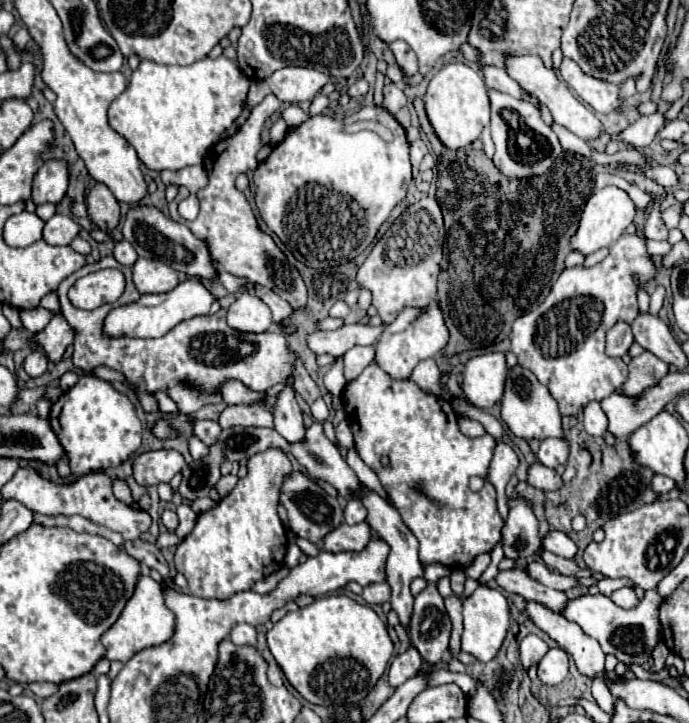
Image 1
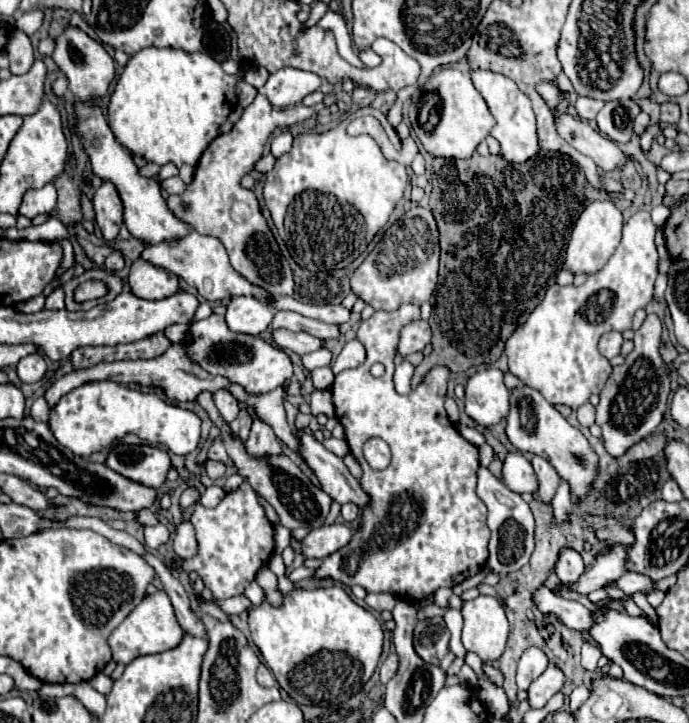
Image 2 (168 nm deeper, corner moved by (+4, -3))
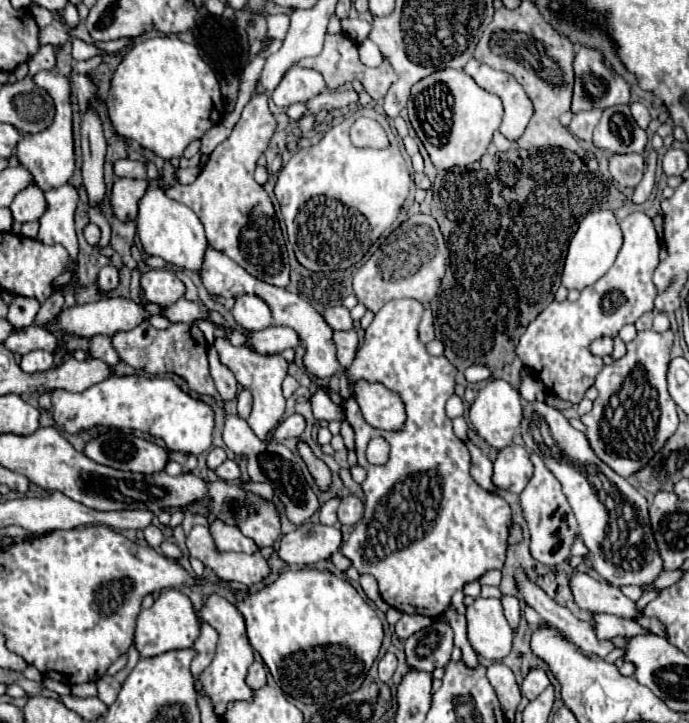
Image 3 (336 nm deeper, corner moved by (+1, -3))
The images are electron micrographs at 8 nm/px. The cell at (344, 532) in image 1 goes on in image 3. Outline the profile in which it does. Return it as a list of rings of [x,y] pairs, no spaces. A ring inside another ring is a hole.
[[[303,524],[283,534],[277,556],[289,566],[313,566],[341,548],[341,532],[335,526]]]

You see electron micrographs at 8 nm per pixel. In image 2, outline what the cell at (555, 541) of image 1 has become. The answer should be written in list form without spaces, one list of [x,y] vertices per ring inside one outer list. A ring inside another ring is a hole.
[[[568,546],[560,548],[554,570],[562,582],[578,580],[578,576],[584,572],[584,562],[582,562],[580,552],[574,548],[568,548]]]

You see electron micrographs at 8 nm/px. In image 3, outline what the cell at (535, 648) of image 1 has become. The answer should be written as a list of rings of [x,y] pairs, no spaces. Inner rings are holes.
[[[533,668],[533,670],[525,676],[523,686],[521,686],[521,692],[523,692],[523,696],[527,696],[529,700],[535,700],[547,686],[549,686],[547,674],[545,674],[541,668]]]

